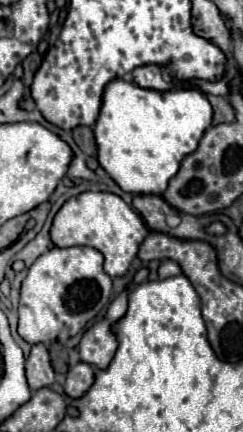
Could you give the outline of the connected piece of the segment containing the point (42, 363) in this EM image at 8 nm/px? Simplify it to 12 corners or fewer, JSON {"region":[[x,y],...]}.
{"region":[[32,345],[26,377],[32,391],[54,383],[48,349]]}

